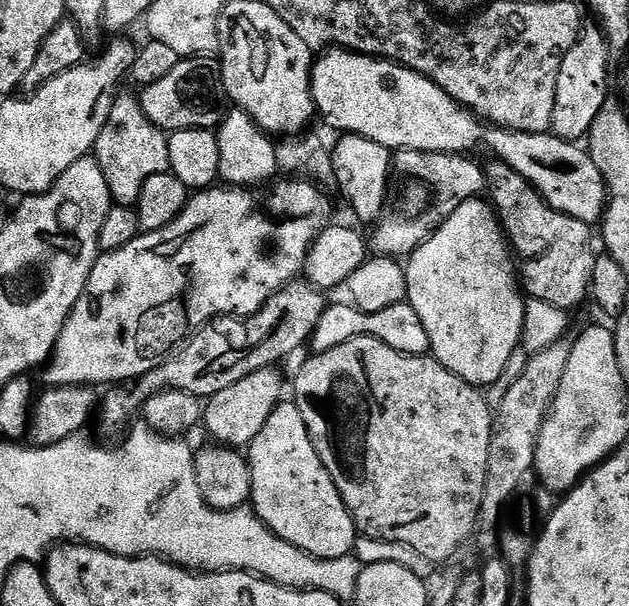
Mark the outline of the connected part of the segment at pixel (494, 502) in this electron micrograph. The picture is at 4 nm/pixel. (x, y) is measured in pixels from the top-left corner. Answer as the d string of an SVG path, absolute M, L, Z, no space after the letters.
M560 343L541 353L533 353L526 363L525 370L509 385L509 390L501 397L501 406L496 406L493 419L493 438L487 455L487 479L483 491L483 503L481 504L482 530L489 529L501 517L505 504L517 493L517 488L525 481L525 476L534 472L535 451L539 443L539 435L543 431L543 423L549 418L549 408L553 405L555 395L559 391L559 383L563 383L563 371L567 371L567 359L573 350L572 344Z

